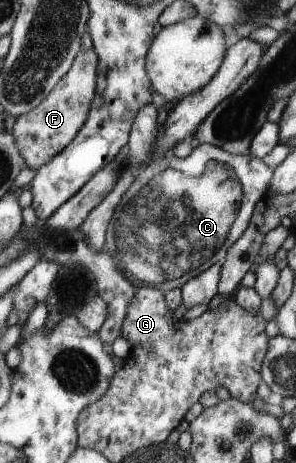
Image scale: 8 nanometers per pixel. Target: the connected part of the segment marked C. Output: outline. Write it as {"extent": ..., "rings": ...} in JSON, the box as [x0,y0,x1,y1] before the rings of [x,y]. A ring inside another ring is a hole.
{"extent":[105,143,273,295],"rings":[[[199,143],[183,158],[172,153],[160,156],[136,176],[117,203],[108,221],[105,249],[134,287],[152,286],[162,295],[166,290],[181,288],[188,279],[211,265],[222,265],[227,249],[248,227],[254,204],[267,190],[273,173],[272,168],[248,152],[231,154],[207,143]]]}

